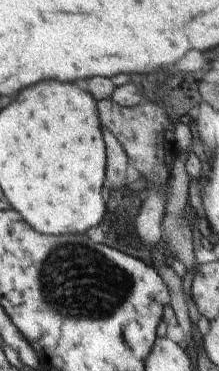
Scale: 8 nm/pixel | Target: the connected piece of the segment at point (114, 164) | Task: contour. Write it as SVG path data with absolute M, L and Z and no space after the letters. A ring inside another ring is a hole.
M101 125L101 135L105 141L105 191L121 191L125 187L125 171L127 171L127 155L117 143L117 139Z

